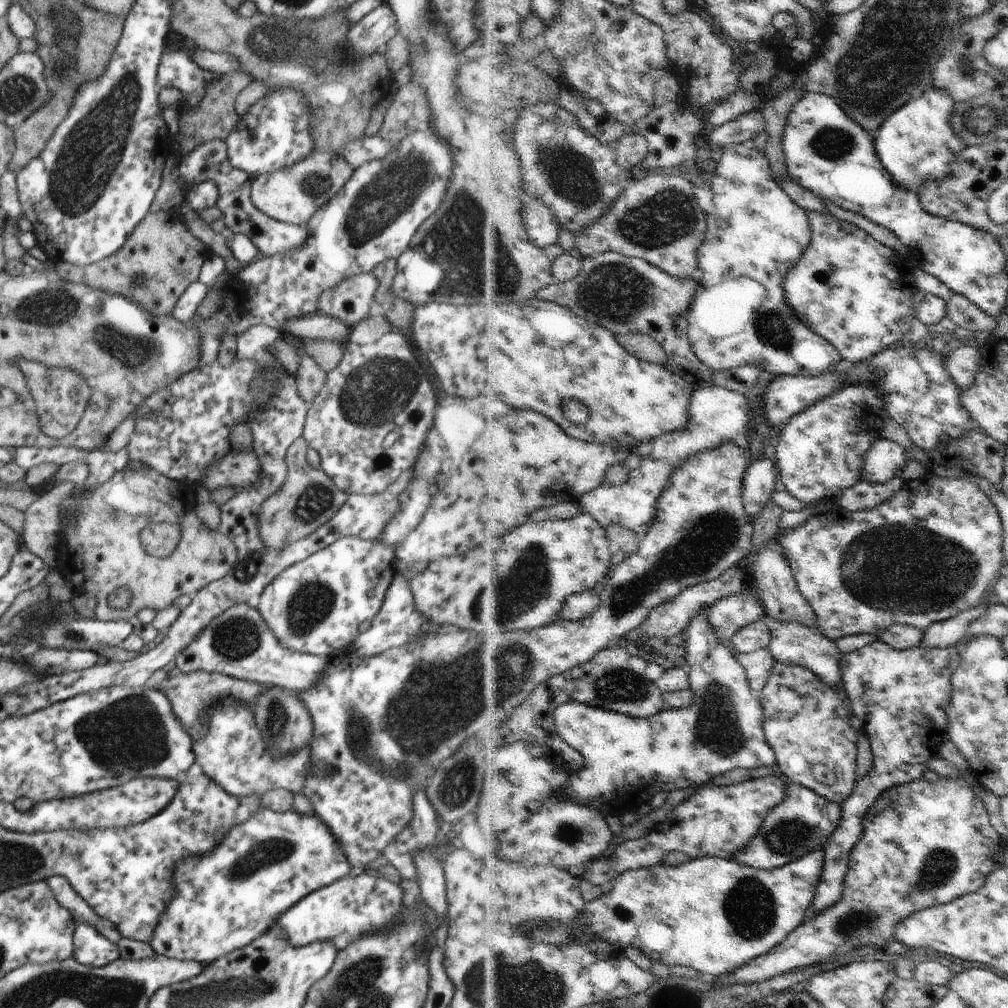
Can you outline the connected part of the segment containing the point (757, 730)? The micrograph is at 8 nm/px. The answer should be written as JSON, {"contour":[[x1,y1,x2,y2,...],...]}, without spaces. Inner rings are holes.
{"contour":[[710,609,702,614,699,614,689,626,686,634,689,641,689,656,688,665,691,673,691,681,693,682,693,689,696,692,694,703,692,706,684,707,681,709,668,708,666,711,657,714,655,717,635,717,631,714,610,710,598,705,591,705,587,702,570,701,563,704,555,714,557,720,557,726,559,727,560,734,570,743,575,746,584,756,587,758,587,765,578,773,571,774,570,784,567,789,563,790,559,796,564,799,573,799,576,803,584,805,585,807,592,807,597,811,603,812,606,816,618,816,622,818,625,814,634,813,635,807,640,801,651,799,653,796,658,796,660,792,671,793,674,797,688,794,689,790,693,787,703,787,708,784,712,784,714,778,726,774,726,772,732,772,734,768,762,768,762,766,776,766,779,764,779,757,775,751,775,747,771,745,769,738,767,737,766,722,767,722,767,710,764,708,760,695,757,694,751,685,751,680,748,678,747,668,739,661,738,656,734,655,734,652,724,646,718,637,717,632,714,630,714,626,711,621]]}

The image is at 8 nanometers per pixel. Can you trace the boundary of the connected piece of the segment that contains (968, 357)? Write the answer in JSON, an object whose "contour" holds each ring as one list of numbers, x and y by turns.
{"contour":[[963,344,956,350,947,353,946,356,946,366,956,384,964,388,974,385,980,366,979,346]]}

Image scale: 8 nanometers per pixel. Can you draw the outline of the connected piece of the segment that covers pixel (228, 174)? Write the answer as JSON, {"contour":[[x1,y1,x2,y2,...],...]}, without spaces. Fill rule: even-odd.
{"contour":[[212,139,196,147,189,155,176,159,173,174,179,184,198,184,213,180,219,187,218,207,222,211,226,232,242,233,251,237,262,257,290,252,300,243,307,241,305,226,282,222,266,216,251,201,251,184,254,177,249,172,233,167,227,155,227,143,222,139]]}

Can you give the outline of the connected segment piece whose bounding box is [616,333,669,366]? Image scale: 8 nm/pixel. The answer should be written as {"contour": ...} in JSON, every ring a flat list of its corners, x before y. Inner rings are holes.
{"contour":[[646,333,617,334,616,338,638,358,644,359,649,363,668,365,669,354,665,346,653,336]]}

